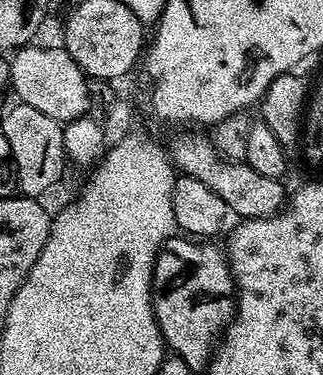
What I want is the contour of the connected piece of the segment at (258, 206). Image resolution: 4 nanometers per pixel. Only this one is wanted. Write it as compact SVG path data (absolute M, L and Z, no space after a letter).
M209 134L178 135L168 143L168 154L171 163L181 174L196 177L196 181L204 181L214 193L219 194L220 201L224 201L231 212L234 211L242 219L263 219L269 215L276 215L283 210L288 199L288 191L282 188L282 179L264 177L264 173L256 173L244 161L225 159L214 148L214 142Z

